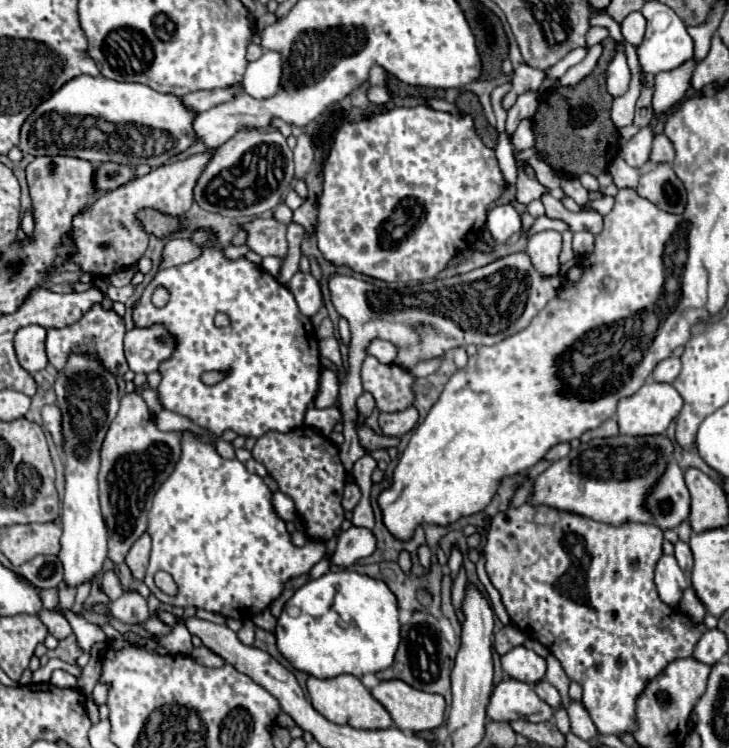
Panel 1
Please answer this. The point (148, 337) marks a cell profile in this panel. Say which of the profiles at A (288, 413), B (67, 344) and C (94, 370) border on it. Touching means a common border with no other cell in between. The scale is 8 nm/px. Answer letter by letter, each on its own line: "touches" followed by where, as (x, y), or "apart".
A: touches (168, 333)
B: touches (124, 352)
C: apart

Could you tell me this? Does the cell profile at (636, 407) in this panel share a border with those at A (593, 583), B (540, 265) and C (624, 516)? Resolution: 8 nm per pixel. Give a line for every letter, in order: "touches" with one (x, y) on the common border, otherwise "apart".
A: apart
B: apart
C: touches (641, 435)

